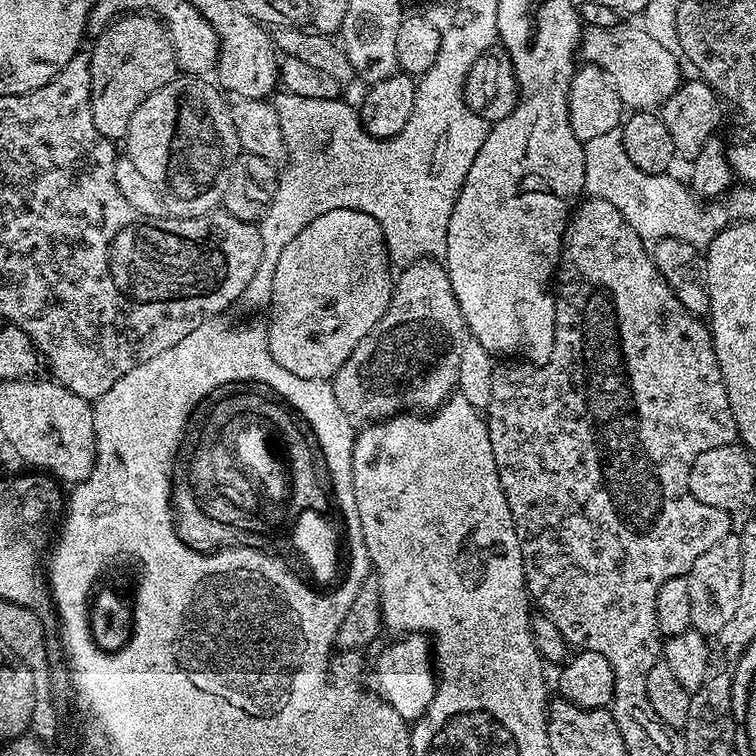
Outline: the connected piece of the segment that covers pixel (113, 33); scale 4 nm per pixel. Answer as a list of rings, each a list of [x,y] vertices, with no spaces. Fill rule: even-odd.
[[[130,12],[117,16],[107,30],[95,37],[90,66],[90,106],[94,127],[107,140],[120,142],[127,137],[134,110],[162,86],[176,79],[176,55],[168,31],[151,14]]]

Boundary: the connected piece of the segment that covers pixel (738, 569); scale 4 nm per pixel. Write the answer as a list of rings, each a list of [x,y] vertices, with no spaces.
[[[733,534],[714,542],[698,562],[688,571],[690,582],[690,618],[692,628],[703,636],[713,637],[738,610],[738,590],[742,590],[742,546],[739,535]]]

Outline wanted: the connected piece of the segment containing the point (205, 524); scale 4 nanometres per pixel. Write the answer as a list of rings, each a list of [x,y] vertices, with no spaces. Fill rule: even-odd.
[[[243,380],[240,384],[225,384],[223,388],[217,388],[216,391],[211,392],[193,411],[188,426],[184,429],[184,439],[180,441],[180,448],[174,457],[171,502],[174,509],[176,534],[187,548],[205,554],[211,554],[222,548],[260,549],[260,528],[252,524],[252,504],[256,504],[256,496],[252,496],[252,492],[256,492],[256,488],[264,488],[264,496],[260,496],[260,508],[264,508],[264,512],[256,512],[256,516],[260,516],[264,524],[288,524],[288,520],[284,520],[284,496],[292,500],[292,484],[296,484],[296,480],[304,484],[304,504],[308,504],[308,508],[320,508],[320,512],[324,512],[328,520],[336,520],[336,524],[340,524],[340,552],[344,552],[344,568],[340,568],[340,580],[352,580],[352,560],[356,560],[356,556],[352,556],[352,528],[348,524],[348,512],[344,512],[344,504],[340,501],[340,492],[336,492],[336,476],[332,476],[332,467],[328,464],[328,452],[324,452],[324,444],[320,444],[314,426],[310,426],[310,422],[306,422],[306,418],[302,418],[302,414],[298,414],[298,410],[294,410],[294,406],[290,406],[290,402],[286,402],[286,398],[270,386],[254,384],[250,380]],[[296,460],[320,460],[320,464],[312,468],[312,464],[296,464]]]

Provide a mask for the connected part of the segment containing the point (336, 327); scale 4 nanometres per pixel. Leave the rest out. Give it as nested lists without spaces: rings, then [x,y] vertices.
[[[335,208],[314,218],[314,222],[310,222],[310,226],[306,226],[302,234],[298,234],[294,242],[282,250],[278,270],[274,270],[270,301],[272,313],[266,323],[268,349],[274,362],[290,370],[290,374],[298,374],[298,378],[331,381],[346,358],[350,358],[354,346],[358,346],[358,342],[374,330],[382,314],[386,314],[394,287],[394,272],[391,270],[384,235],[370,214]]]

